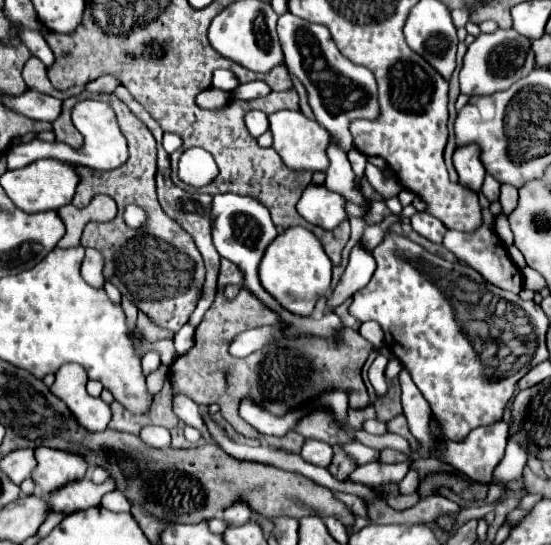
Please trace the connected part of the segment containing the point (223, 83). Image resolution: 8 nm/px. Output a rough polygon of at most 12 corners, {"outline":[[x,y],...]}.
{"outline":[[226,69],[213,72],[212,86],[232,92],[240,82]]}

